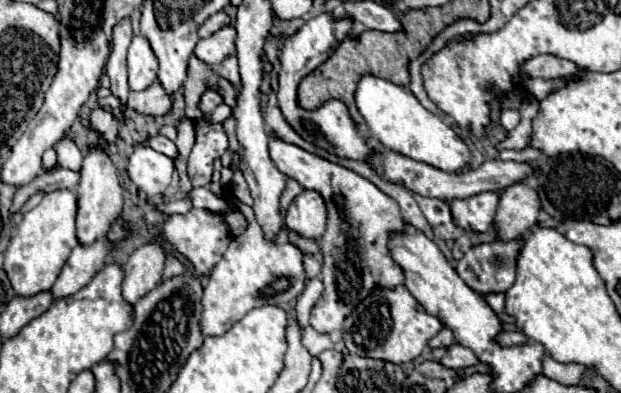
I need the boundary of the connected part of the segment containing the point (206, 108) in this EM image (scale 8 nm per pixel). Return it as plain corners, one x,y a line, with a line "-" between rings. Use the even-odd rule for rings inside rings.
207,89
207,93
201,97
201,103
199,103
199,107
201,107
201,111
205,113
205,115
209,115
219,103
223,103
223,99
213,91
213,89

